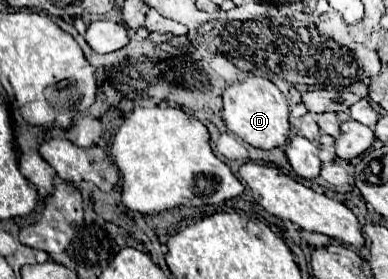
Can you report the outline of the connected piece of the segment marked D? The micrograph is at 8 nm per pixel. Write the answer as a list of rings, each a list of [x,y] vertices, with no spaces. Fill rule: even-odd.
[[[249,76],[223,92],[223,118],[227,130],[255,148],[271,150],[283,146],[289,136],[289,106],[279,88],[261,76]]]

